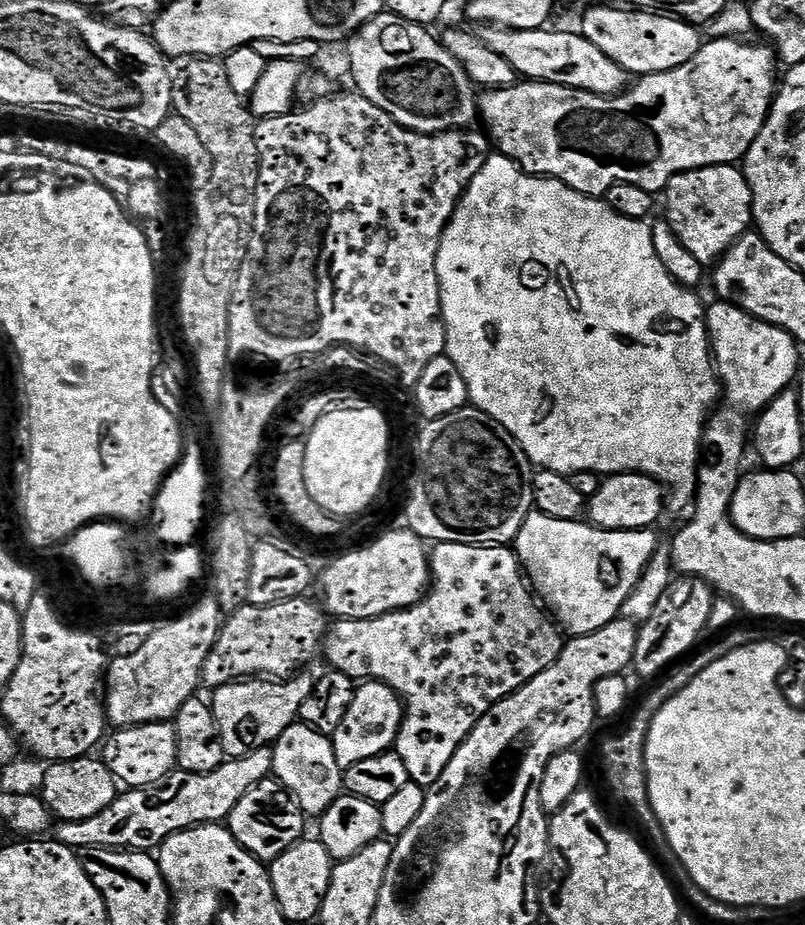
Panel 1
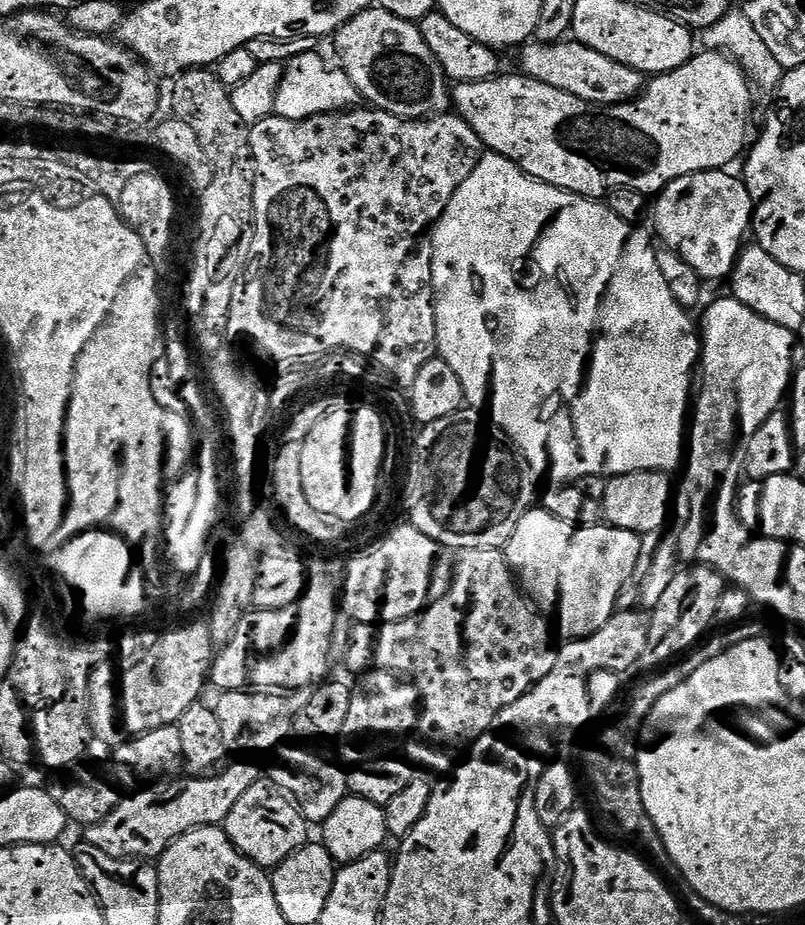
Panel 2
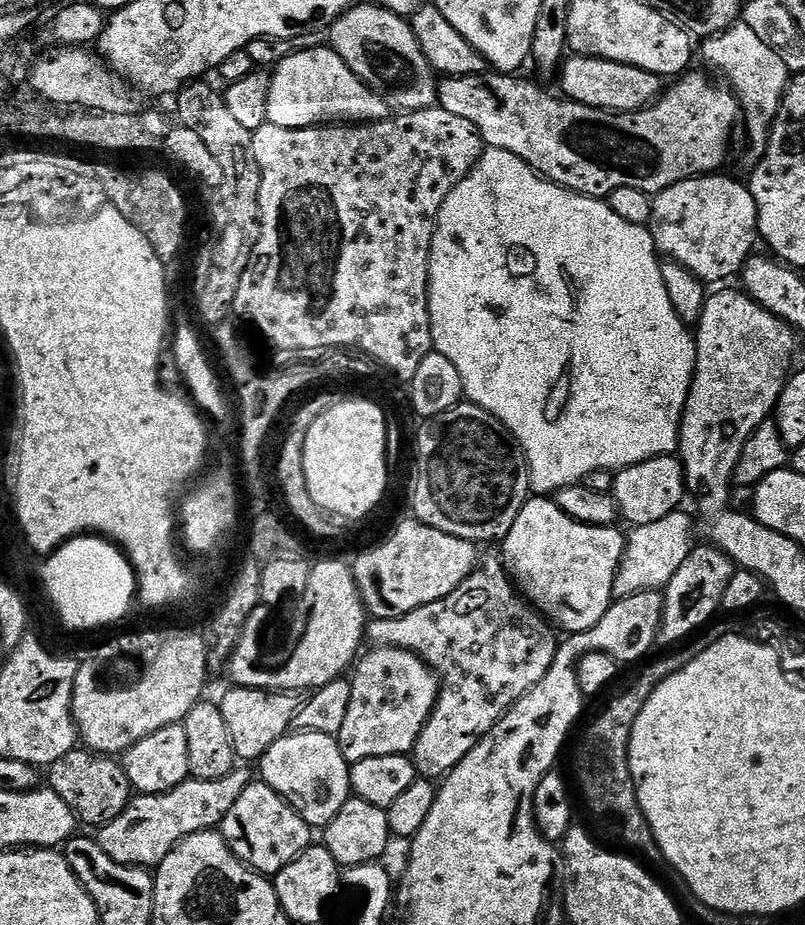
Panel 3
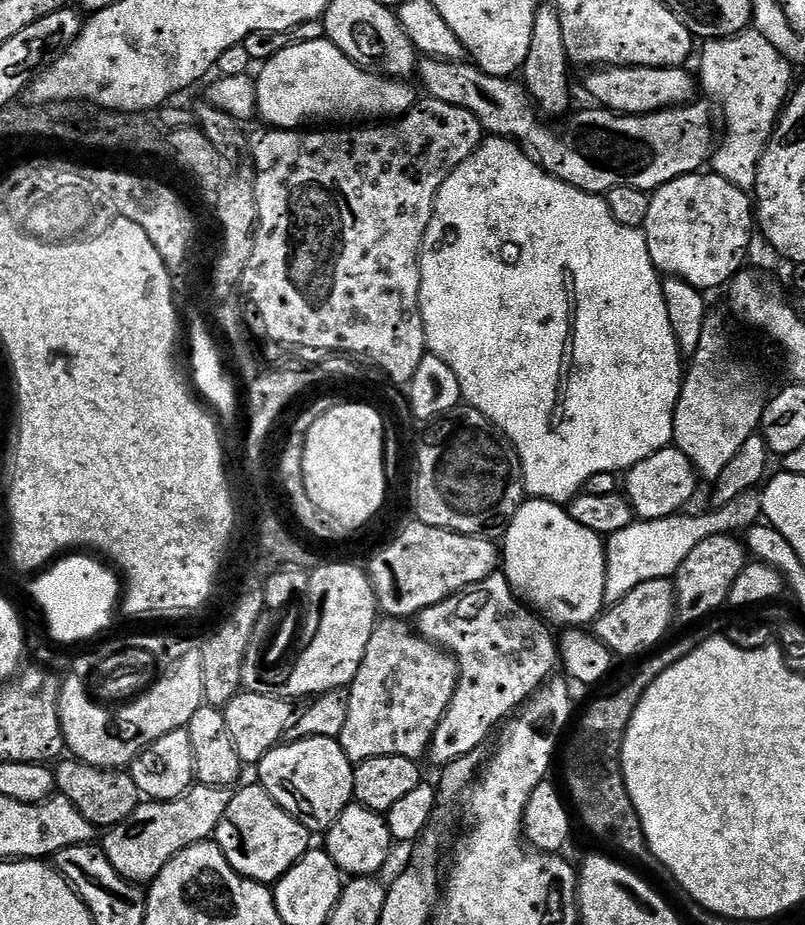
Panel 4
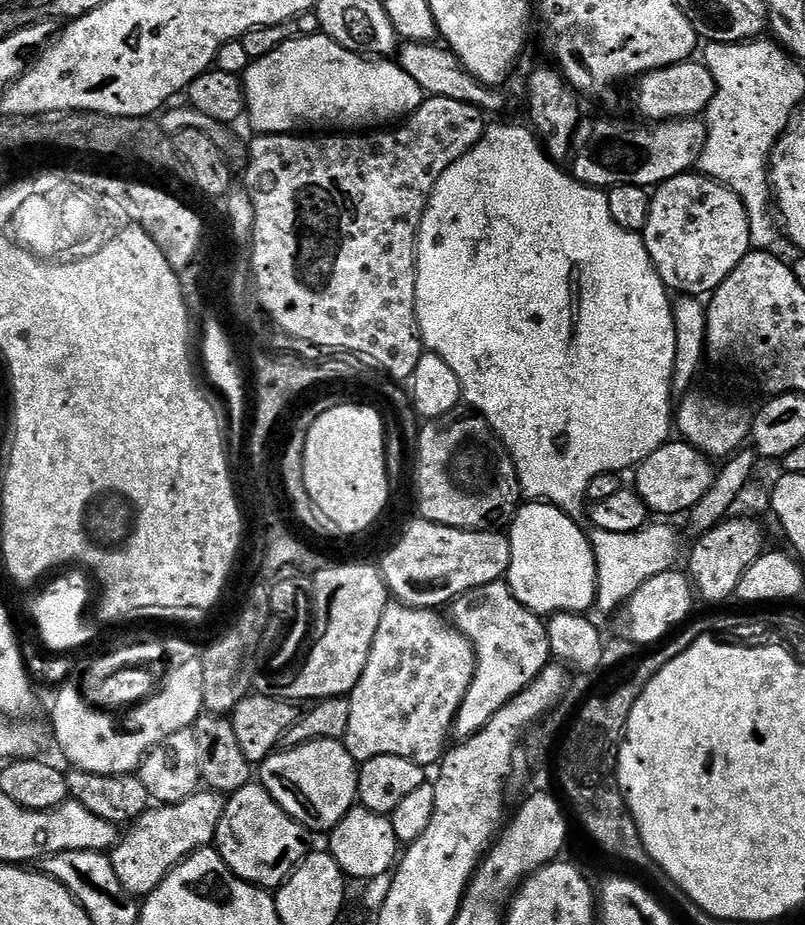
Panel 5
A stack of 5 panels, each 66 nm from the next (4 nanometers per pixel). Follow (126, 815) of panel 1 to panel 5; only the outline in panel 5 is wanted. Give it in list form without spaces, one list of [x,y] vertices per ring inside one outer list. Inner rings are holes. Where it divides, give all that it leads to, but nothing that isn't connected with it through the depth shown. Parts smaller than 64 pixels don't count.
[[[197,790],[190,798],[186,798],[177,804],[162,804],[149,807],[147,812],[142,813],[136,821],[127,825],[122,839],[116,847],[111,849],[110,859],[114,866],[114,874],[118,874],[118,882],[128,893],[137,898],[147,898],[162,882],[179,866],[187,856],[200,848],[207,848],[216,839],[218,822],[222,822],[224,813],[225,797],[219,792],[211,790]]]

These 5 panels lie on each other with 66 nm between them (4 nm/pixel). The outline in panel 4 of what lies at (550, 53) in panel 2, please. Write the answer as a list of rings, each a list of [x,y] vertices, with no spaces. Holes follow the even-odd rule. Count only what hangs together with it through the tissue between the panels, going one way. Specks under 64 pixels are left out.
[[[600,66],[584,80],[584,88],[593,96],[599,107],[607,108],[610,112],[618,112],[621,116],[645,116],[651,112],[661,112],[664,108],[679,108],[682,104],[693,103],[697,99],[698,80],[695,75],[688,73],[687,67],[678,68],[613,68]]]

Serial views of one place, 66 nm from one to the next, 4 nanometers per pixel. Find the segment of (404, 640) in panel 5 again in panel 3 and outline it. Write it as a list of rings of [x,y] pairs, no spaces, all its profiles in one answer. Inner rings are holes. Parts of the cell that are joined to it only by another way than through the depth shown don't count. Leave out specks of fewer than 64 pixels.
[[[376,646],[371,650],[373,652],[365,651],[354,665],[350,676],[350,710],[338,737],[349,765],[362,762],[362,758],[409,755],[434,710],[438,695],[436,673],[413,652],[387,646]]]

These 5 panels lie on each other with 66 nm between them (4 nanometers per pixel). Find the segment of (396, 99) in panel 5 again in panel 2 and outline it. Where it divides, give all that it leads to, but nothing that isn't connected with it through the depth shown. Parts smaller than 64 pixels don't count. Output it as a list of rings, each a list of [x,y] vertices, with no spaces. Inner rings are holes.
[[[319,51],[304,52],[287,61],[276,95],[275,115],[291,120],[305,120],[311,116],[320,116],[323,112],[343,112],[361,99],[360,91],[343,67],[331,68],[320,55]]]

